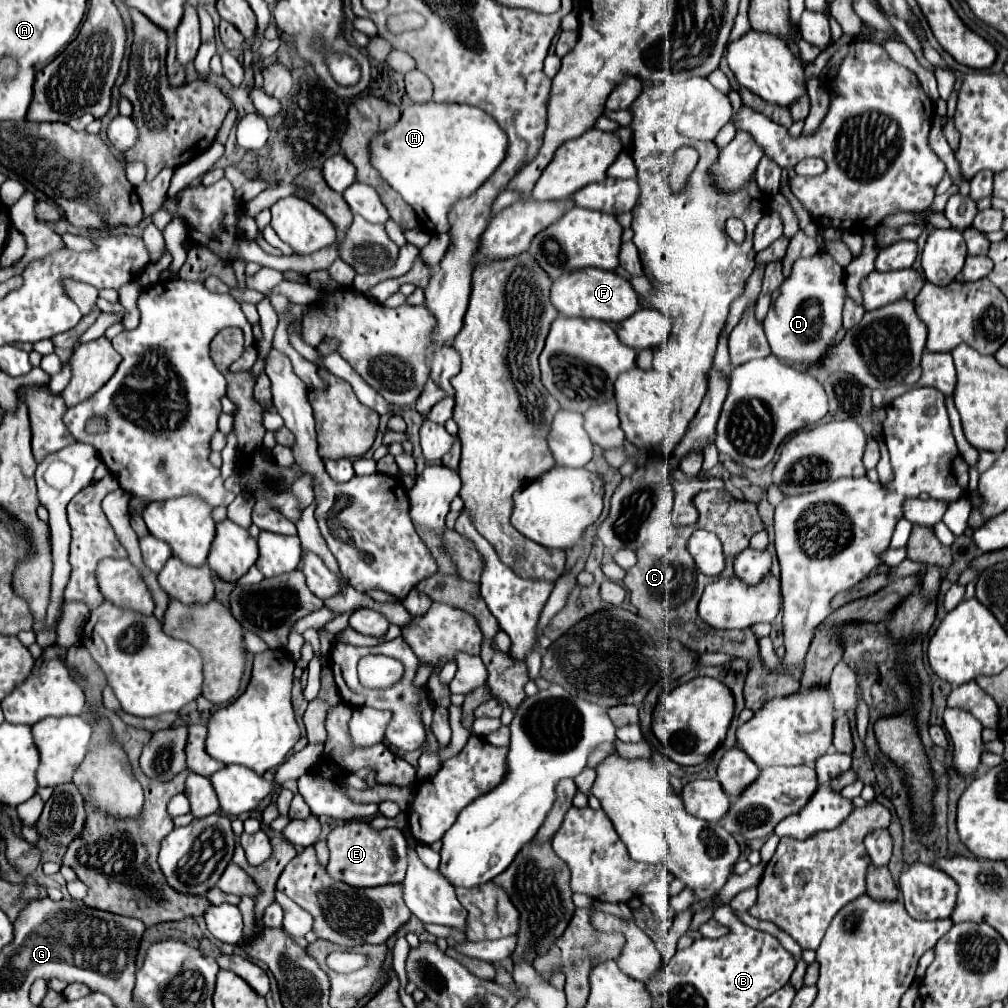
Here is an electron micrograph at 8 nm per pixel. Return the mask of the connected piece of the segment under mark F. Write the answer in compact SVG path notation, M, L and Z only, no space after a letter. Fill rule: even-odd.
M586 267L562 275L552 283L550 291L552 305L558 309L560 315L566 317L594 317L608 323L620 323L632 317L640 309L640 297L632 289L630 281L616 275L614 271L602 271L596 267Z

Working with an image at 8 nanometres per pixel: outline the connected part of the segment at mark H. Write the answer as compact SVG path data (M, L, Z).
M430 101L406 107L392 129L374 137L372 165L416 211L420 225L436 235L450 229L448 213L452 205L476 193L500 167L506 151L506 133L492 115L472 105Z

